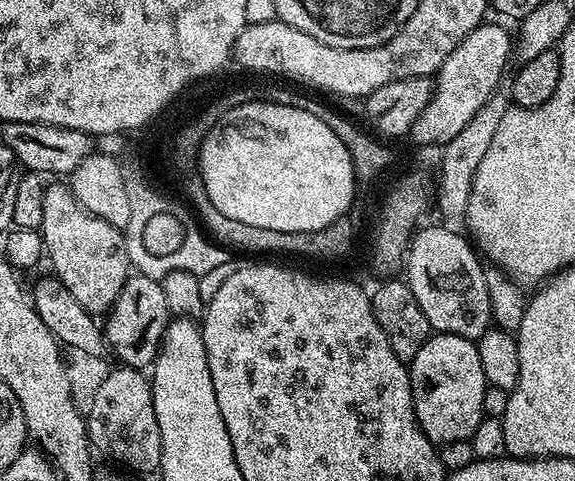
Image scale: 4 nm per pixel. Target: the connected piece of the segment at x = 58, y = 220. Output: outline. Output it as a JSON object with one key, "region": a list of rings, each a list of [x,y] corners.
{"region":[[[46,184],[43,195],[43,223],[40,227],[47,261],[53,264],[52,272],[58,281],[75,295],[75,300],[89,313],[108,314],[109,308],[119,299],[125,280],[131,275],[131,266],[125,234],[111,223],[91,215],[73,198],[68,184]]]}

